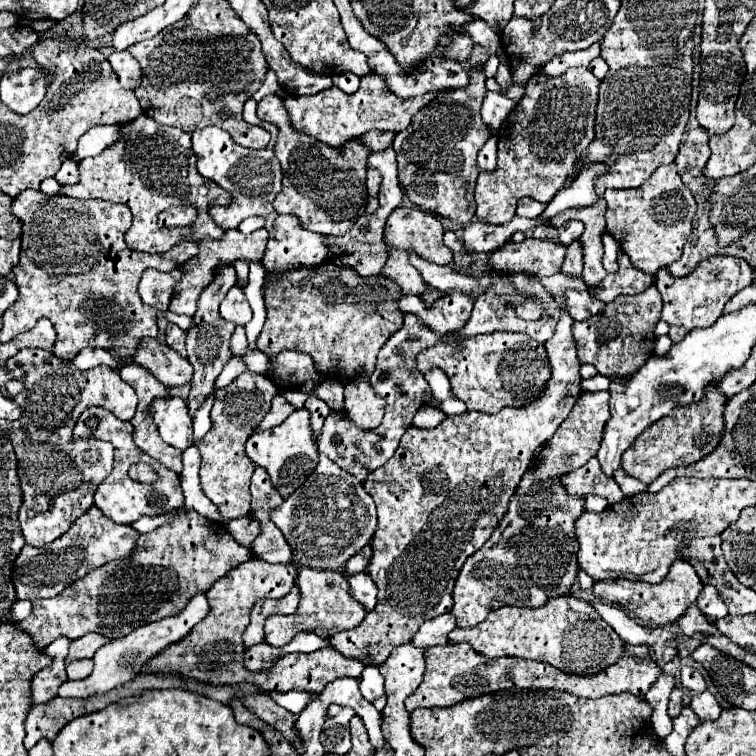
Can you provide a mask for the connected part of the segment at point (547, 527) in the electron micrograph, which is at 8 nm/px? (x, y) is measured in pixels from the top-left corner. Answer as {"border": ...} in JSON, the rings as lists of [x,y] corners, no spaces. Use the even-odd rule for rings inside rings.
{"border":[[[585,392],[577,398],[571,414],[563,420],[553,438],[537,448],[533,466],[517,484],[505,518],[501,518],[485,546],[465,560],[455,582],[451,612],[459,628],[473,628],[483,622],[493,598],[503,596],[509,606],[539,608],[549,598],[563,596],[571,590],[579,572],[575,558],[579,546],[575,522],[585,512],[585,498],[567,494],[565,486],[561,486],[561,476],[597,456],[607,418],[609,394]]]}

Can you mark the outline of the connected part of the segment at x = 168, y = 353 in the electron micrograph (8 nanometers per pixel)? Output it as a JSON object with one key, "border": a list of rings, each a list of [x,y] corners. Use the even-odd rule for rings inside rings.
{"border":[[[143,340],[133,362],[147,368],[169,388],[189,384],[193,376],[193,366],[187,362],[187,358],[179,356],[173,348],[159,340]]]}

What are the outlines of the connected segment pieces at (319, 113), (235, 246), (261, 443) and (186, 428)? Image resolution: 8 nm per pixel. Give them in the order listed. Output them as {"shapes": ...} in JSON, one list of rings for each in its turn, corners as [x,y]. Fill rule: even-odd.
{"shapes":[[[[367,74],[361,78],[361,88],[355,94],[343,94],[337,86],[331,86],[315,96],[289,96],[285,98],[285,108],[289,112],[291,124],[295,130],[301,130],[329,146],[341,146],[353,136],[361,136],[369,130],[391,130],[401,132],[409,126],[411,118],[417,110],[421,110],[425,104],[433,100],[433,96],[441,96],[445,92],[435,94],[423,94],[417,98],[401,100],[393,92],[385,88],[383,78],[377,78],[377,74]]],[[[225,230],[225,234],[219,240],[211,240],[211,238],[203,238],[201,242],[197,242],[199,246],[199,254],[197,254],[197,266],[191,270],[183,270],[181,280],[177,282],[177,290],[173,290],[173,302],[169,302],[169,310],[177,312],[177,314],[187,314],[193,316],[195,308],[197,308],[197,300],[199,294],[203,292],[205,286],[209,286],[209,282],[213,282],[215,272],[225,266],[225,264],[233,264],[235,260],[245,260],[245,262],[259,262],[265,254],[265,246],[267,246],[267,230],[255,230],[253,234],[241,234],[239,230]]],[[[305,408],[295,410],[283,424],[269,428],[265,432],[257,432],[247,440],[247,456],[261,468],[267,470],[269,480],[273,482],[273,488],[287,498],[293,494],[305,478],[315,470],[317,466],[317,446],[311,440],[311,426],[309,426],[309,412]]],[[[159,398],[151,406],[153,420],[159,428],[161,438],[179,450],[185,450],[193,444],[193,426],[187,412],[187,404],[181,398]]]]}

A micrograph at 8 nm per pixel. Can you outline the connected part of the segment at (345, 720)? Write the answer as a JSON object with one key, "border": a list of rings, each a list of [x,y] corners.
{"border":[[[329,706],[325,726],[321,728],[321,744],[327,754],[347,754],[350,751],[349,720],[353,716],[355,710],[349,706]]]}

